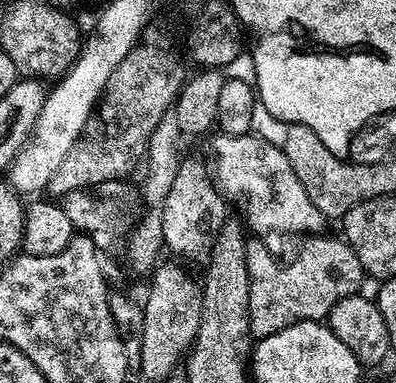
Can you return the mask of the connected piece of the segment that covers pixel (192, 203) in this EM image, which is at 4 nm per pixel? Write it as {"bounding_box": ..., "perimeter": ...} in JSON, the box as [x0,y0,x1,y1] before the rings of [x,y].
{"bounding_box":[162,161,228,264],"perimeter":[[[185,161],[177,170],[176,178],[165,204],[162,206],[163,238],[164,246],[169,248],[178,256],[190,258],[199,264],[210,261],[210,252],[215,244],[215,238],[219,234],[219,228],[224,226],[228,215],[226,215],[225,197],[221,194],[214,180],[210,177],[209,169],[200,162]]]}

